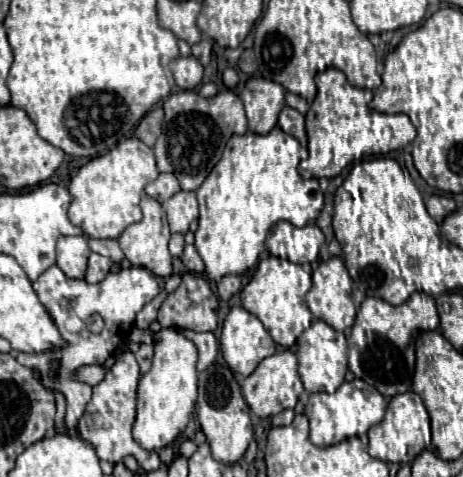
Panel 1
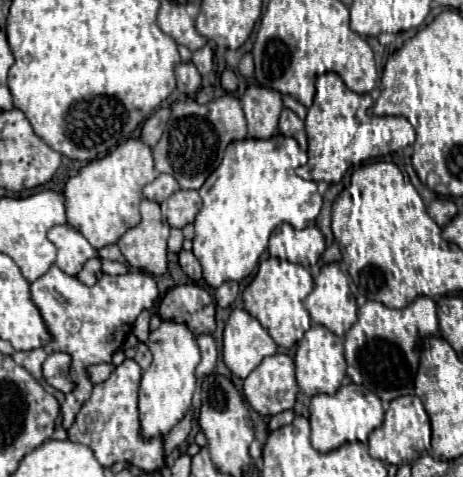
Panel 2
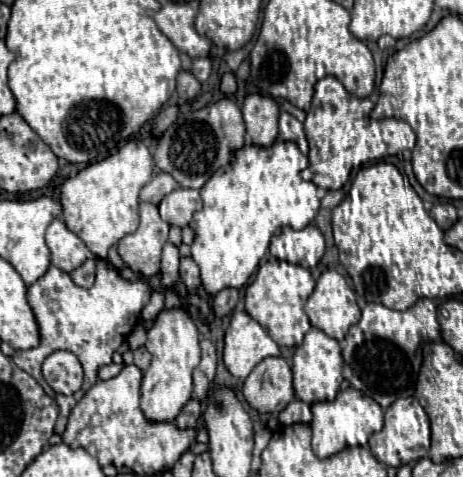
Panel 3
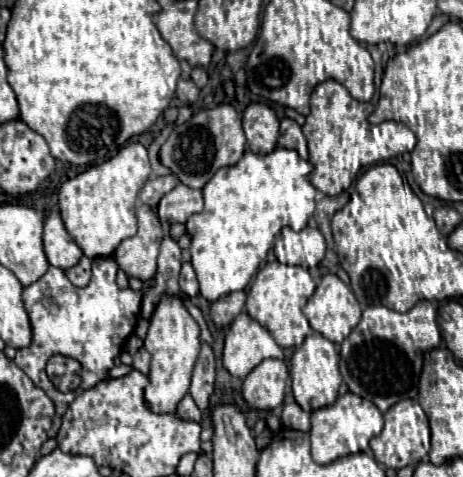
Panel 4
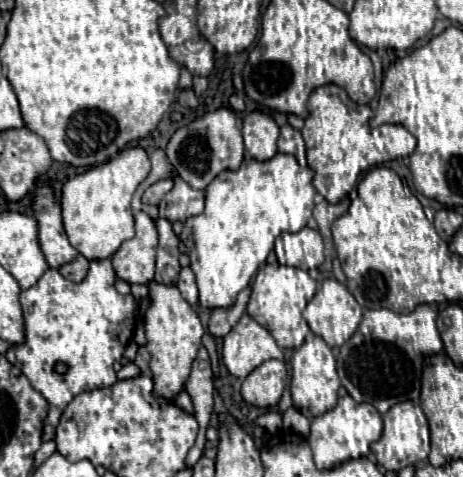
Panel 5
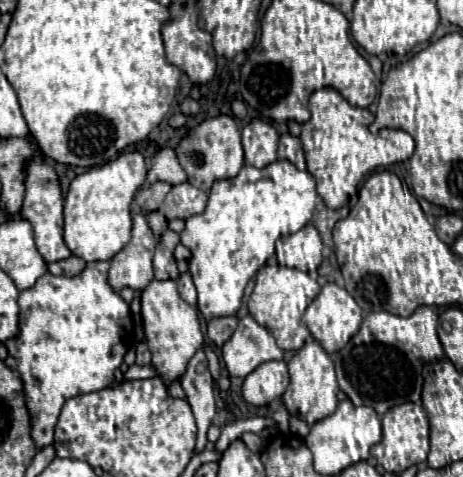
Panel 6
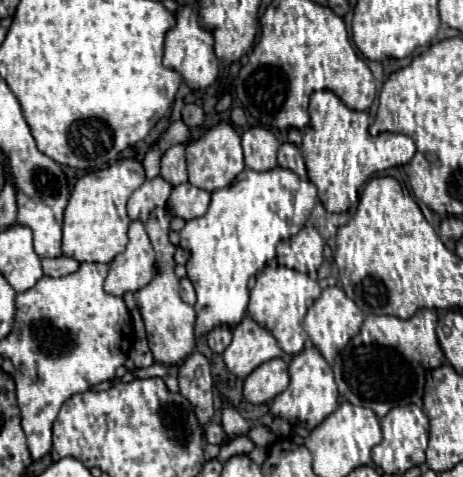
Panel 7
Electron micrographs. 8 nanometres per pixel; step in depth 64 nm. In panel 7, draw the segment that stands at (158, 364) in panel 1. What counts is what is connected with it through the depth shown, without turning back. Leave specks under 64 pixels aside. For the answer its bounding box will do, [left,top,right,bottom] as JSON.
[136,208,198,366]

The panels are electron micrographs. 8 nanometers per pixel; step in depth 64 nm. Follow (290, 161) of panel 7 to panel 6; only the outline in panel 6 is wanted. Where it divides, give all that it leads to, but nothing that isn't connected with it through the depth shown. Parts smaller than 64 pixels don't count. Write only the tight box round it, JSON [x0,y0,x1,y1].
[278,134,306,170]

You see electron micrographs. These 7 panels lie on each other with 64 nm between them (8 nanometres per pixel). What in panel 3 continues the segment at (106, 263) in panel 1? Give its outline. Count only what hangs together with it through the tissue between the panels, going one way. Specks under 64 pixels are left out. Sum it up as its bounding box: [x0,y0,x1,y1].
[72,260,96,288]

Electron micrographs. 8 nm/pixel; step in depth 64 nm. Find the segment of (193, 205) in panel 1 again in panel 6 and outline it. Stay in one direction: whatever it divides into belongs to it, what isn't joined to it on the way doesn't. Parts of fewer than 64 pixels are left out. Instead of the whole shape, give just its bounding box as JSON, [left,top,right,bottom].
[158,182,208,220]

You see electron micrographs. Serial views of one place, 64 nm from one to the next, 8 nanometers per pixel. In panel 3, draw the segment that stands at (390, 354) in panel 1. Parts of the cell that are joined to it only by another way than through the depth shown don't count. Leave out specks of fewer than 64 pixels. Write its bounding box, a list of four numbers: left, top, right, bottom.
[342,298,440,408]

